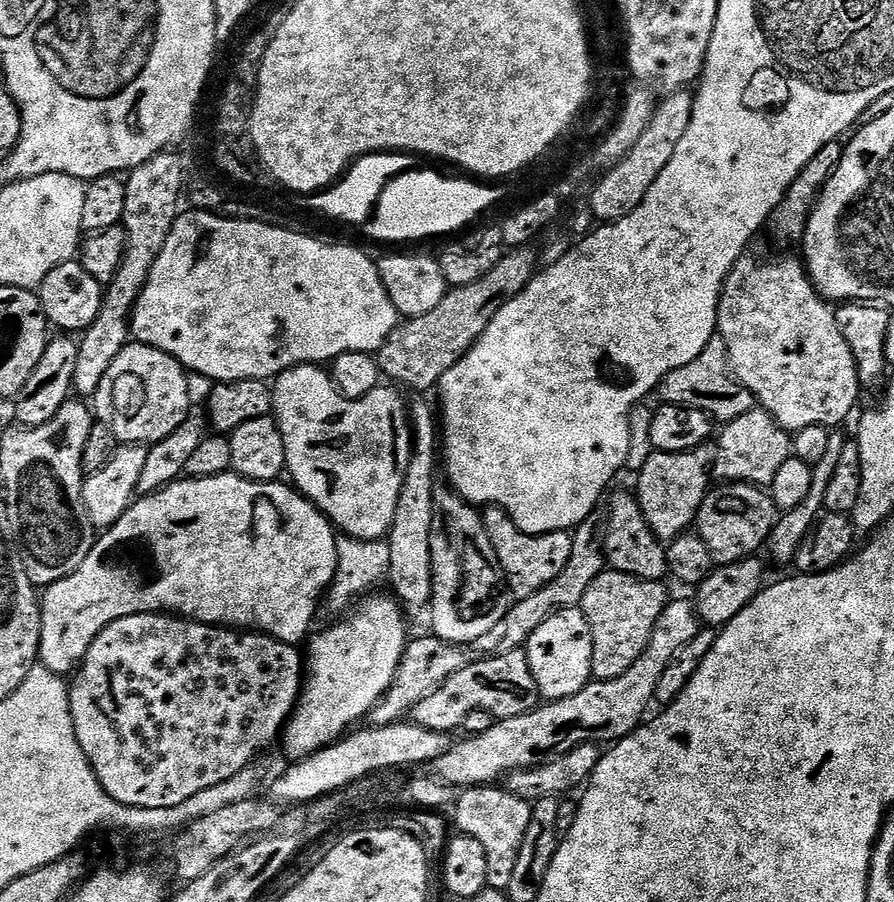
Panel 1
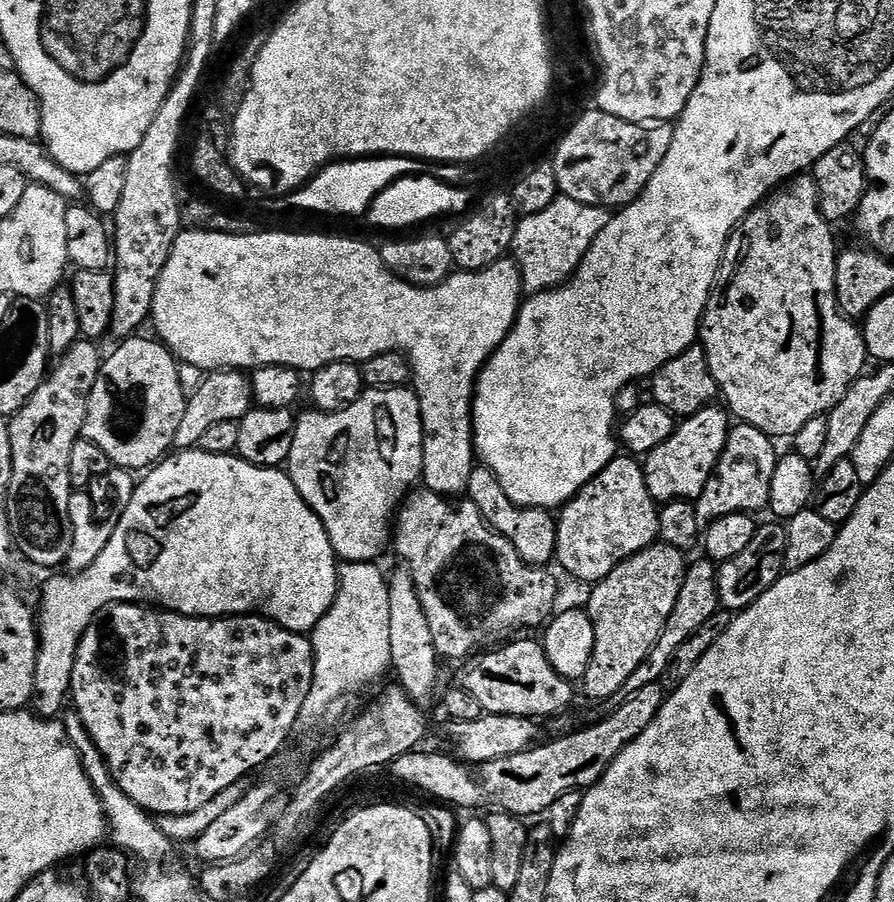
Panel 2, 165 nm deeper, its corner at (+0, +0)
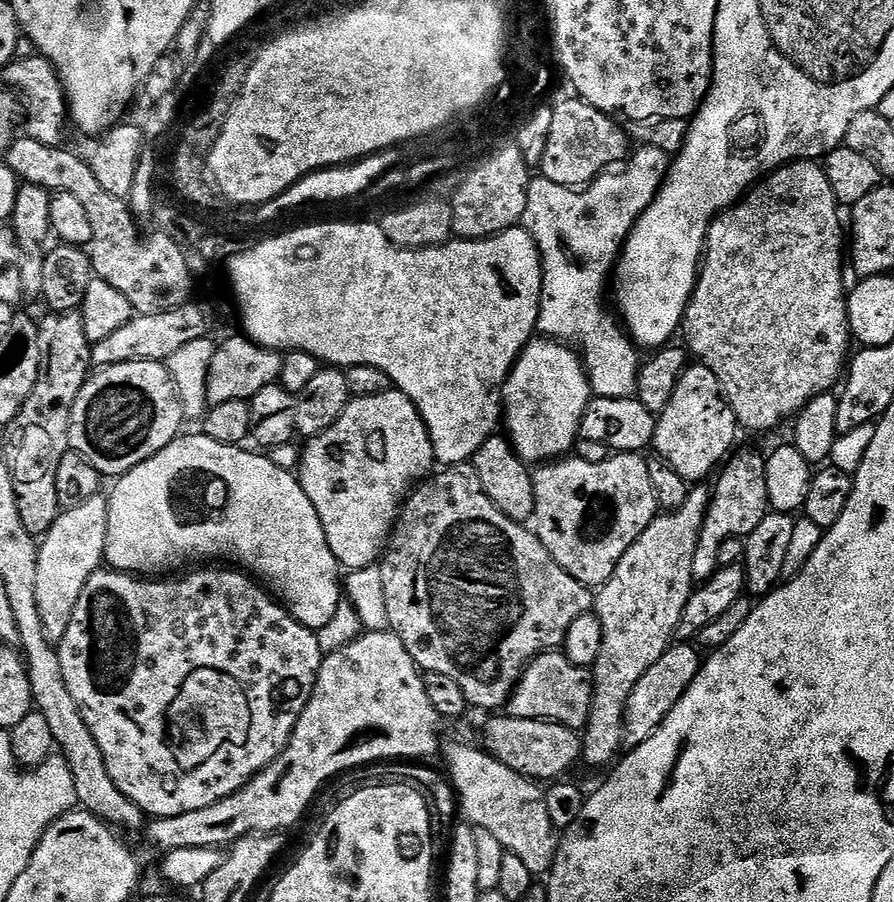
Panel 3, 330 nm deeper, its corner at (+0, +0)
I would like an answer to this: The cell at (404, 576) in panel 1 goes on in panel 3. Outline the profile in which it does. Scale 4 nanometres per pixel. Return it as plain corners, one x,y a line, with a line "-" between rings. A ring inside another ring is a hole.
447,744
443,745
442,756
444,752
444,760
448,763
447,775
458,797
463,819
475,829
494,834
494,838
502,842
505,853
513,853
530,873
542,876
550,872
558,840
547,813
545,791
535,781
494,759
491,752
483,747

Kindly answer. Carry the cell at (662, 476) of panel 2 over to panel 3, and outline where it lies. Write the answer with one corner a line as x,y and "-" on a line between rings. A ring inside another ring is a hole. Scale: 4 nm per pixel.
692,362
682,374
670,402
656,416
656,433
651,447
656,448
655,455
665,460
674,474
689,482
704,482
729,459
736,432
736,415
724,399
718,378
714,378
714,370

